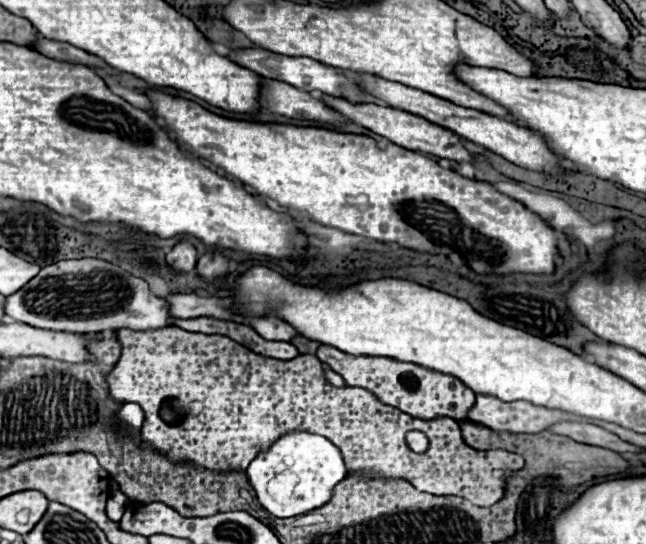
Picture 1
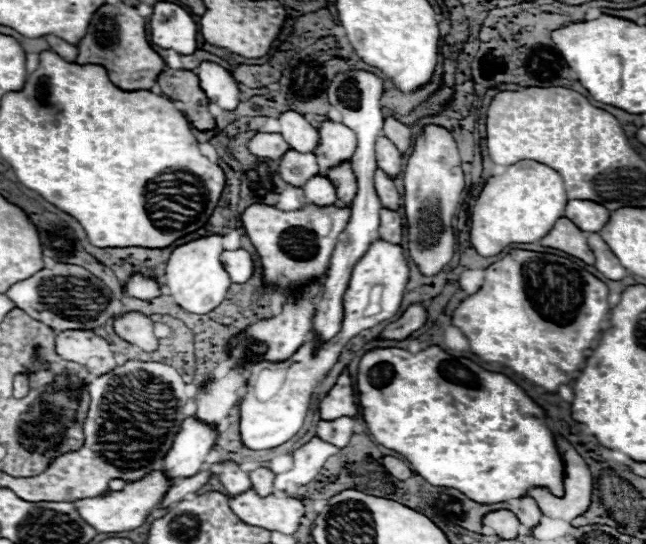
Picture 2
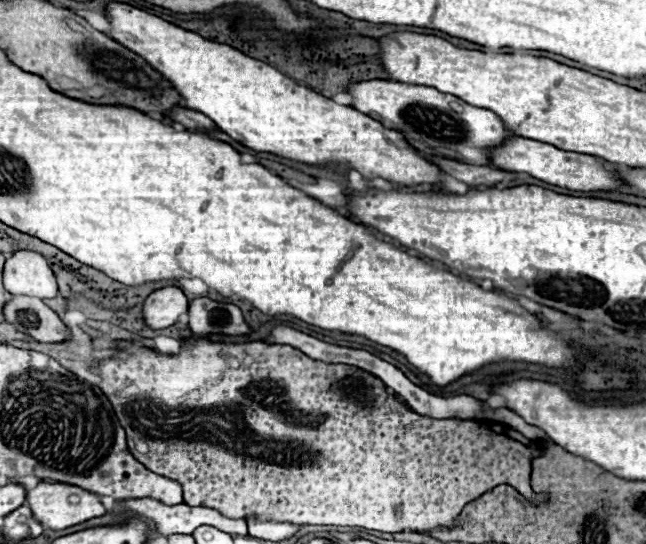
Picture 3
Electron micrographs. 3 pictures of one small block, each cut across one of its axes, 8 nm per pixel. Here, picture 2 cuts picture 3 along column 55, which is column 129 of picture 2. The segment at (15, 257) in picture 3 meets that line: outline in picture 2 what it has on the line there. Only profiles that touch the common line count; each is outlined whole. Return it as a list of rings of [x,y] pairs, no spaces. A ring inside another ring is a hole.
[[[132,274],[128,278],[128,282],[122,284],[122,292],[126,296],[140,298],[140,300],[154,300],[154,298],[162,296],[162,288],[156,282],[156,278],[150,278],[144,274]]]

